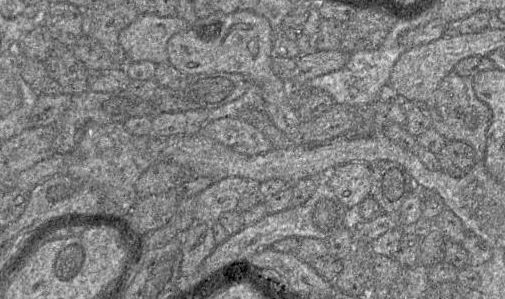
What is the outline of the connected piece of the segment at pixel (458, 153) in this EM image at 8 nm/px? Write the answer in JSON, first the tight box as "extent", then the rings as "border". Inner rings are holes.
{"extent":[437,141,476,177],"border":[[[447,141],[437,156],[440,168],[453,177],[465,175],[476,162],[474,149],[462,141]]]}

